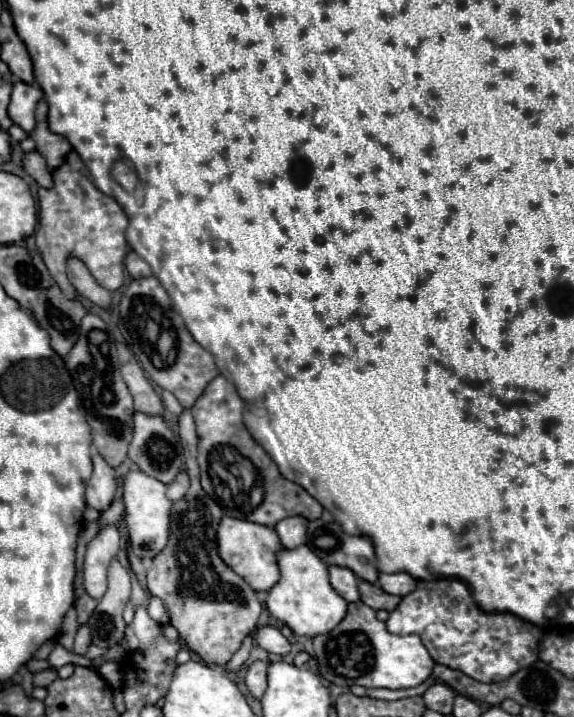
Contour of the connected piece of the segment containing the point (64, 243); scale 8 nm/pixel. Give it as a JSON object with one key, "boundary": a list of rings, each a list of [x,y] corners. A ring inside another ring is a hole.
{"boundary":[[[62,164],[54,170],[54,188],[46,190],[40,188],[40,226],[36,232],[36,246],[42,254],[44,264],[48,266],[50,274],[70,296],[70,282],[66,278],[66,258],[76,256],[80,258],[92,276],[98,280],[100,286],[108,288],[110,292],[118,290],[124,284],[124,256],[128,250],[124,230],[128,228],[128,218],[124,210],[112,196],[102,194],[88,176],[72,170],[68,164]]]}

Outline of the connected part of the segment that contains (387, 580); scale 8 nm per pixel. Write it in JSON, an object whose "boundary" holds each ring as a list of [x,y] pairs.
{"boundary":[[[396,572],[396,574],[380,574],[378,578],[380,586],[384,592],[396,594],[396,596],[406,596],[416,590],[416,580],[406,574],[406,572]]]}

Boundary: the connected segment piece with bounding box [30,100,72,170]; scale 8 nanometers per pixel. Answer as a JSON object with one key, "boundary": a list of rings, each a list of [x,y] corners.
{"boundary":[[[40,100],[36,108],[36,128],[30,132],[30,138],[36,142],[36,150],[46,158],[48,168],[54,170],[64,162],[72,146],[64,136],[50,132],[46,122],[46,112],[48,112],[48,106],[44,100]]]}

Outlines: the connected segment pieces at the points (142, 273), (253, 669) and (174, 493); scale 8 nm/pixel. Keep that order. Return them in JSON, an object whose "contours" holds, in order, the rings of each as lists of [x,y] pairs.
{"contours":[[[[128,252],[126,256],[126,270],[132,278],[148,278],[152,276],[150,266],[136,254],[136,252]]],[[[256,660],[252,662],[252,666],[248,668],[248,676],[246,676],[246,686],[250,690],[250,694],[254,698],[262,698],[262,694],[268,688],[268,668],[270,662],[268,660]]],[[[178,472],[178,476],[168,484],[168,490],[166,490],[166,496],[176,502],[180,500],[186,492],[188,492],[188,486],[190,486],[190,478],[186,472]]]]}

